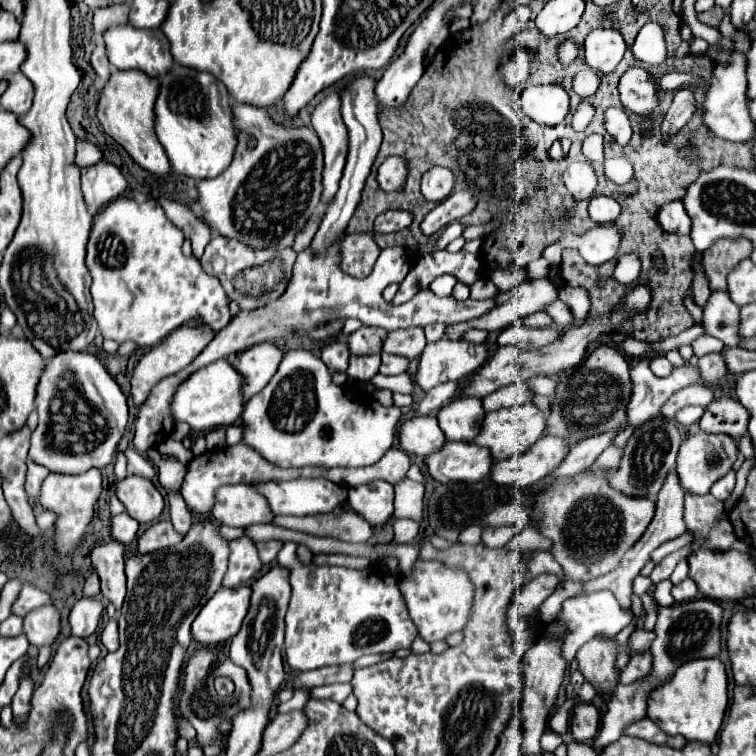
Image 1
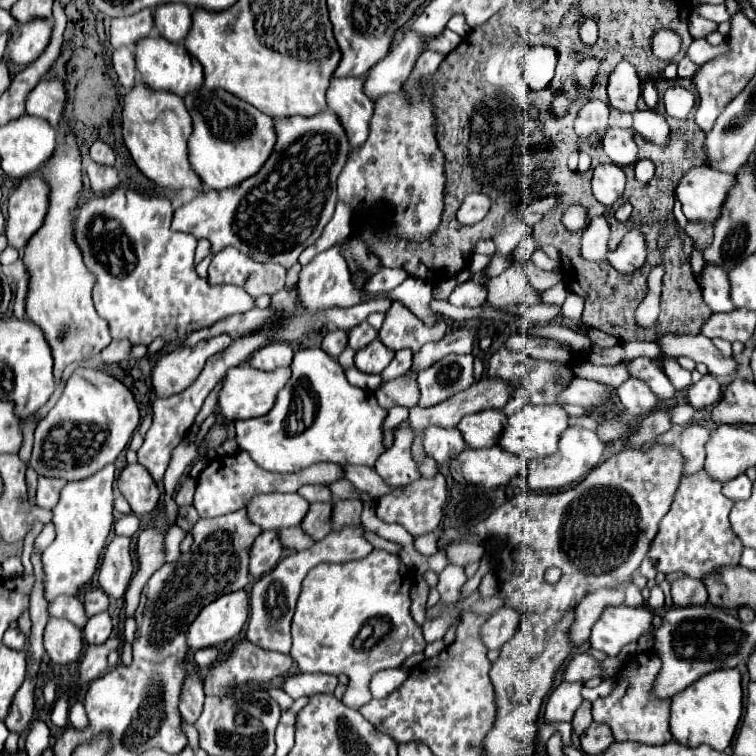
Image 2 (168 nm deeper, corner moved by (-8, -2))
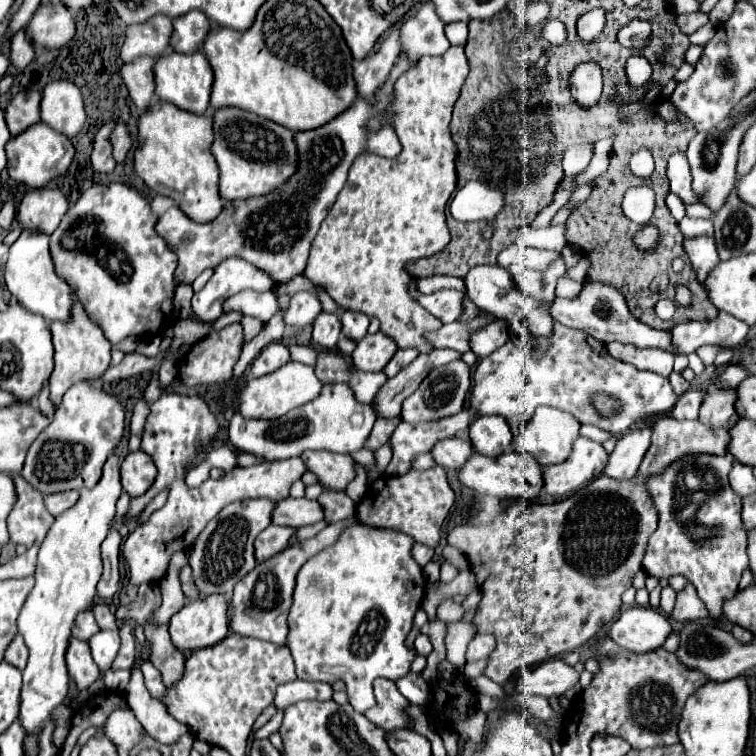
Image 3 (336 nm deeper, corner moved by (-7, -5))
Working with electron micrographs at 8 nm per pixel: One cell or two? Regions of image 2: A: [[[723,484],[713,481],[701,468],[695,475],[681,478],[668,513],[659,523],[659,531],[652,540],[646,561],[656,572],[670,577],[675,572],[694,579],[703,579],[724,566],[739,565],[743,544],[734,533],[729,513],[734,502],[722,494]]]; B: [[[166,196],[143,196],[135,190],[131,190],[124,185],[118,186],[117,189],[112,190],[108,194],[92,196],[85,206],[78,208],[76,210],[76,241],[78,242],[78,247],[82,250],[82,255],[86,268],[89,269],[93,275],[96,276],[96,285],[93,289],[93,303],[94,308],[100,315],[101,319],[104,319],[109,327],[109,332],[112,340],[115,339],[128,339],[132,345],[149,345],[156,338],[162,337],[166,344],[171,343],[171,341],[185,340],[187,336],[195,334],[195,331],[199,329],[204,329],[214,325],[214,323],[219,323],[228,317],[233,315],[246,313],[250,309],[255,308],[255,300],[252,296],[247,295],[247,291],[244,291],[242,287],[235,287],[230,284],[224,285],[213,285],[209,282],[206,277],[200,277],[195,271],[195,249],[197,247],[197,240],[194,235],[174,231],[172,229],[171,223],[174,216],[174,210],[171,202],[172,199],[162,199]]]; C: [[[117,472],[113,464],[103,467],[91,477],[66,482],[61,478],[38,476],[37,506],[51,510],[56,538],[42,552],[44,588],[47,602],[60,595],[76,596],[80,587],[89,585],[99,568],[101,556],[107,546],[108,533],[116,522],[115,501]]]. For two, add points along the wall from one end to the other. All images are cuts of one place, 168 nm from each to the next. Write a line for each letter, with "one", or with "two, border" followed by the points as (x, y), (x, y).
A: one
B: one
C: two, border (67, 482), (59, 491), (58, 500), (55, 505), (50, 509)

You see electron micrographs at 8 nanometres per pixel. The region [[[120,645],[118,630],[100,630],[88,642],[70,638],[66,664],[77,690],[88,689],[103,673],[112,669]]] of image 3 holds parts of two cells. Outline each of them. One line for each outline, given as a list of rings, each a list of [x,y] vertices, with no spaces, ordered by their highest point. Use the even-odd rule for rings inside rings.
[[[100,630],[88,640],[91,655],[101,673],[112,669],[114,660],[118,657],[121,637],[118,630]]]
[[[70,638],[66,664],[69,676],[79,691],[88,689],[95,680],[103,676],[92,658],[88,642],[77,640],[77,638]]]

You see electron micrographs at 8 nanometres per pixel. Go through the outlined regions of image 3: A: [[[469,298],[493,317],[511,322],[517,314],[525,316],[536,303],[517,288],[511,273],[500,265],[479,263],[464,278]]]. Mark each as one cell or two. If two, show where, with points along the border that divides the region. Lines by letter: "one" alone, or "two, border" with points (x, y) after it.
A: one

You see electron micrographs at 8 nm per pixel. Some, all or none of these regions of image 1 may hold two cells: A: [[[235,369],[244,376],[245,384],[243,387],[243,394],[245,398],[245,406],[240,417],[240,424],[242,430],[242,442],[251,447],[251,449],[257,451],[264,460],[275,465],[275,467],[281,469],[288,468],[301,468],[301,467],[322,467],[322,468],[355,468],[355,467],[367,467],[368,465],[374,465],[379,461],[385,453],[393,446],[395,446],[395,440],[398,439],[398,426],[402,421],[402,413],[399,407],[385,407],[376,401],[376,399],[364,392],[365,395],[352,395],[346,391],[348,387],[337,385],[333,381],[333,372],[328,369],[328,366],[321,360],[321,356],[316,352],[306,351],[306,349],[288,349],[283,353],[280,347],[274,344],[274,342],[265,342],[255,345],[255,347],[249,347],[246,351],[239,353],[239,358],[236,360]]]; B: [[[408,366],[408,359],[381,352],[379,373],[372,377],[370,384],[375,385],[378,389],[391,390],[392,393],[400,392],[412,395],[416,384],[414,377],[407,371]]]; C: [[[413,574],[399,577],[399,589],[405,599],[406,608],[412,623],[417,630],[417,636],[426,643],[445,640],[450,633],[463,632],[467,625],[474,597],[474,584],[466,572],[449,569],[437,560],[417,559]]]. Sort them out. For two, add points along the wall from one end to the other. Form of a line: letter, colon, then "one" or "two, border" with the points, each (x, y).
A: two, border (284, 353), (275, 372), (267, 383), (245, 402)
B: two, border (407, 371), (395, 375), (386, 375), (379, 372)
C: one

